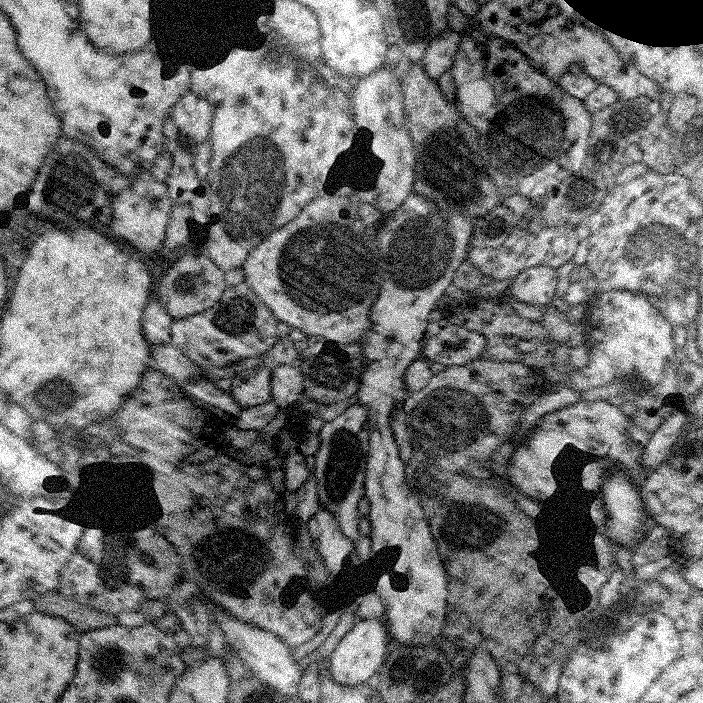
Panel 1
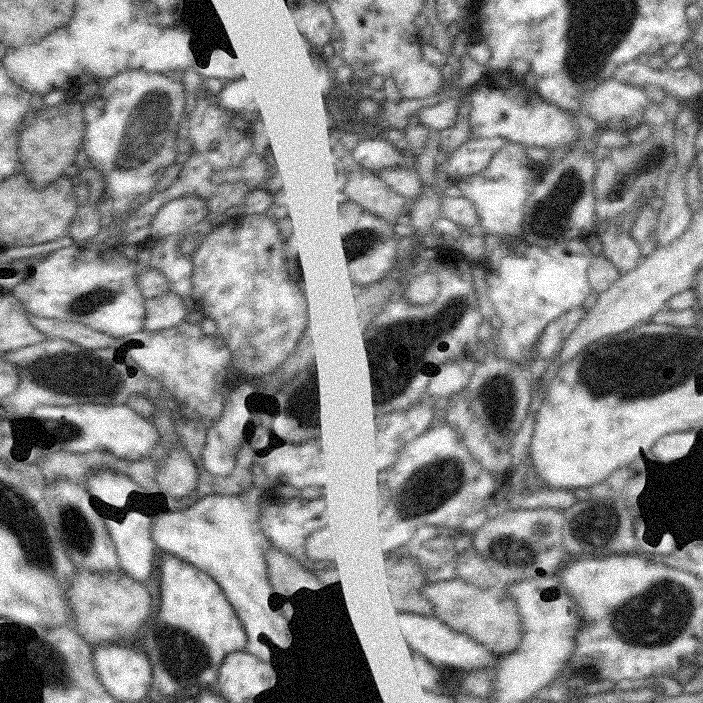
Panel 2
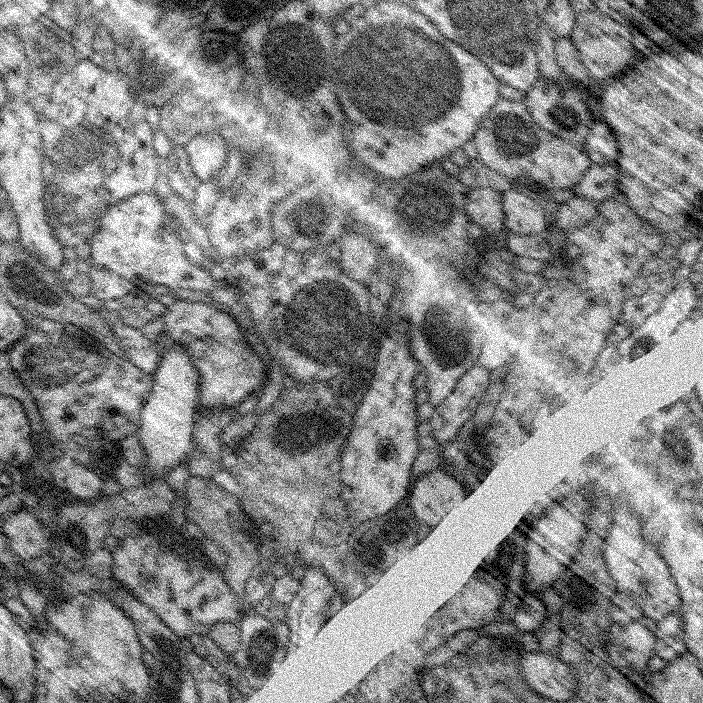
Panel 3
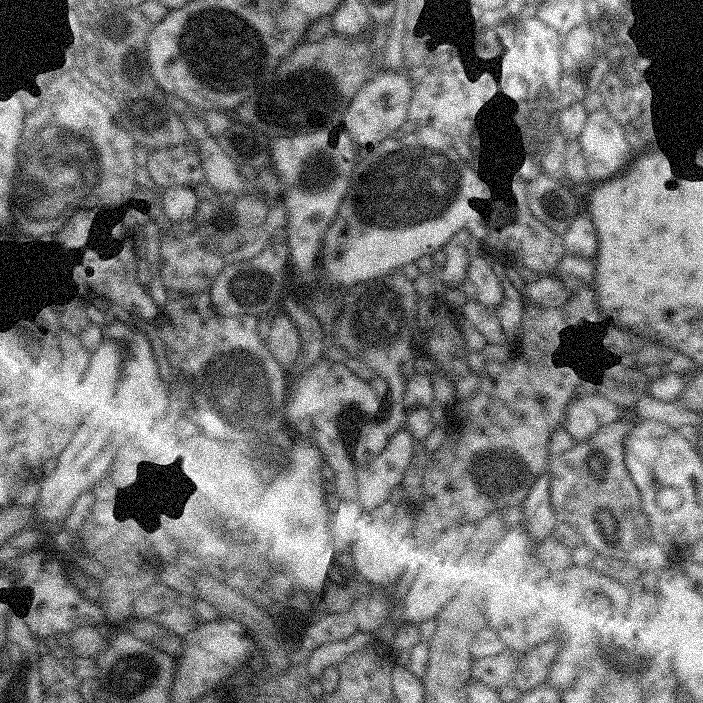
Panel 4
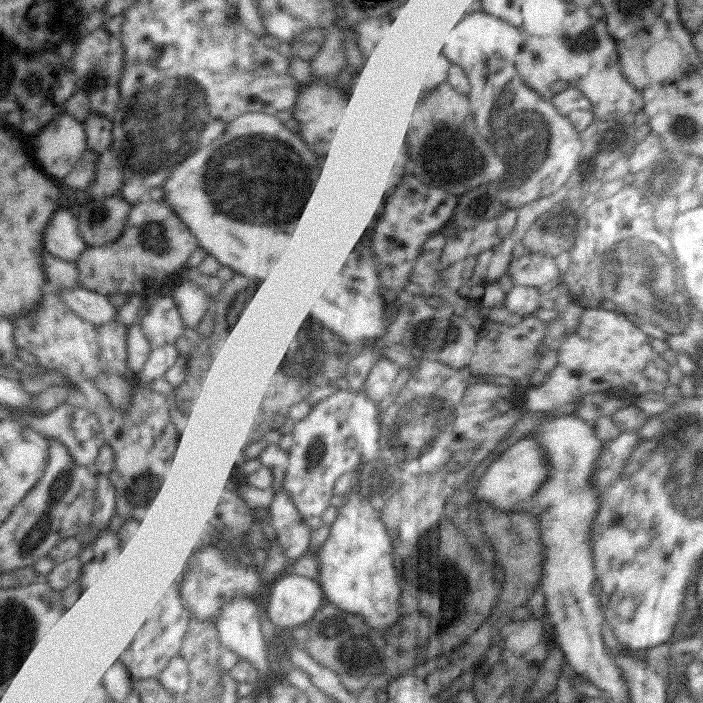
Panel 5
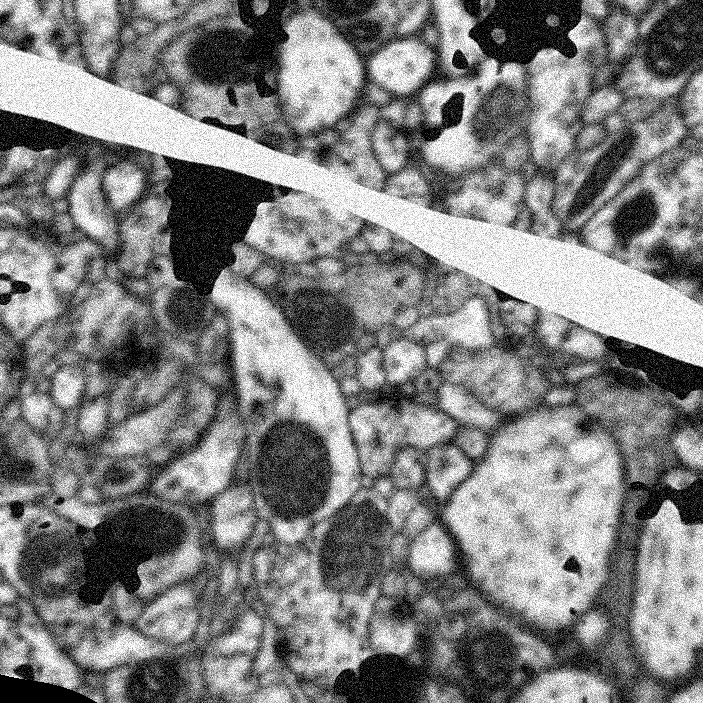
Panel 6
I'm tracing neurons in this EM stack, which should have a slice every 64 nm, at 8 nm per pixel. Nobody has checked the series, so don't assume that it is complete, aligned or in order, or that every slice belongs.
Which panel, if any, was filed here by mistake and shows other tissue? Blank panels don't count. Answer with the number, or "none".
2

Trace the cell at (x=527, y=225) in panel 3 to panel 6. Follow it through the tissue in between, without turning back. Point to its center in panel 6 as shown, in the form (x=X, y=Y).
(x=405, y=361)

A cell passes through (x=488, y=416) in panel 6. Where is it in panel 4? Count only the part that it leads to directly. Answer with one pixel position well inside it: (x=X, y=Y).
(x=551, y=292)

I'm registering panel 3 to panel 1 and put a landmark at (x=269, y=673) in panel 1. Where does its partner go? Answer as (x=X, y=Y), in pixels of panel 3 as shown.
(x=565, y=545)

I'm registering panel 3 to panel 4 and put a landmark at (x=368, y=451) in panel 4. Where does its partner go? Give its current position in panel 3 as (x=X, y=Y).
(x=441, y=395)

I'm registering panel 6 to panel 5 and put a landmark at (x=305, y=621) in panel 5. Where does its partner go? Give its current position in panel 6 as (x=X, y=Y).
(x=389, y=44)

